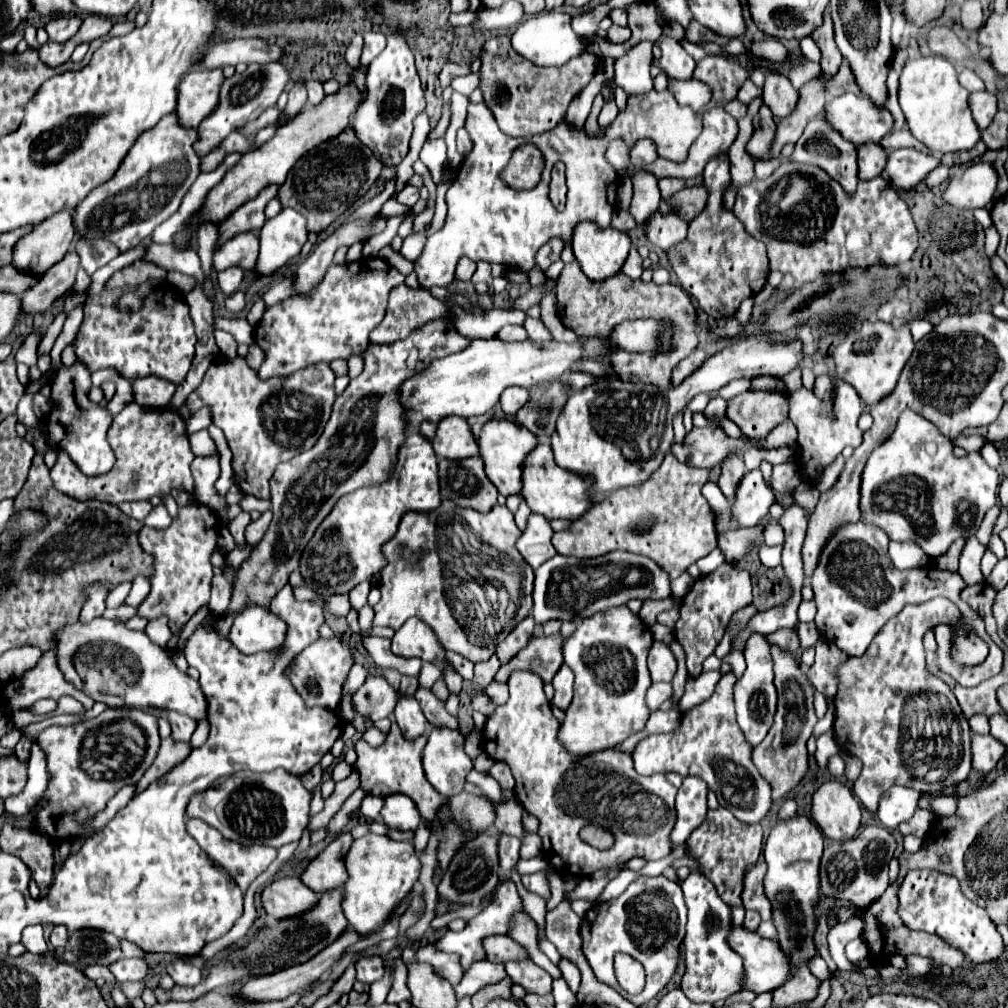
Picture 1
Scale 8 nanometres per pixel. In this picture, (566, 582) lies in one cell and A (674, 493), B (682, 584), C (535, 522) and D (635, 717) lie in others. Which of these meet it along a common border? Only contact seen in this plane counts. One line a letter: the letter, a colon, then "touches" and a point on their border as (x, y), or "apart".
A: touches (623, 550)
B: touches (670, 587)
C: touches (546, 561)
D: touches (602, 611)

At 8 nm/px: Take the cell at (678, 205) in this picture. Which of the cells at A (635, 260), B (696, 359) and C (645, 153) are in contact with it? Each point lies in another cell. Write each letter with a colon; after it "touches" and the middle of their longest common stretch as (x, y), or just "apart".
A: apart
B: apart
C: apart

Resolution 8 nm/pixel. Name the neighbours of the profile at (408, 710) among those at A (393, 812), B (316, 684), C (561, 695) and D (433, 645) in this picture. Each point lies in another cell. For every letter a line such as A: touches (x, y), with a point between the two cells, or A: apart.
A: apart
B: apart
C: apart
D: apart

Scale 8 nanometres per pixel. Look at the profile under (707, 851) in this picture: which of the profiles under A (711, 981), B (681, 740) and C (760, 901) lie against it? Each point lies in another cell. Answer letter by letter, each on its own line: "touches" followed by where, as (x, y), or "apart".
A: touches (714, 887)
B: touches (737, 817)
C: touches (743, 883)

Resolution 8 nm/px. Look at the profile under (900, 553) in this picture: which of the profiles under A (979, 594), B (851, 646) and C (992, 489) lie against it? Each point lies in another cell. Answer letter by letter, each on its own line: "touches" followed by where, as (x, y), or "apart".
A: apart
B: touches (900, 568)
C: touches (915, 544)

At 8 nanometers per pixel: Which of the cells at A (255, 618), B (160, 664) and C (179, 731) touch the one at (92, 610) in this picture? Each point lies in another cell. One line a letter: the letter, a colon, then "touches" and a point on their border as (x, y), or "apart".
A: apart
B: touches (89, 622)
C: apart

